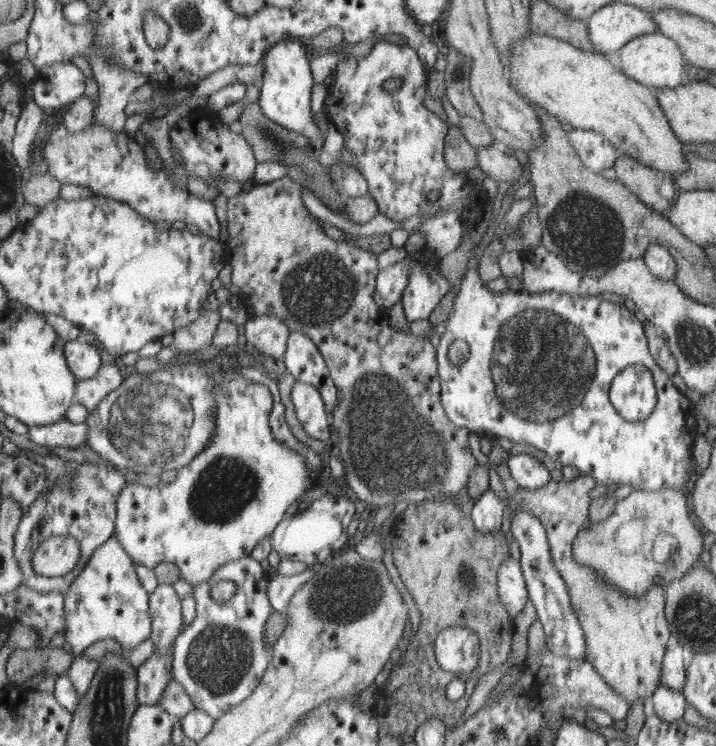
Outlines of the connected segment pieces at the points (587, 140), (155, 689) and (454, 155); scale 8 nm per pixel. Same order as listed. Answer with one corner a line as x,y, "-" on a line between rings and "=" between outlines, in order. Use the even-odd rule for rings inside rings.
570,130
569,138
578,157
594,171
614,168
621,155
608,139
593,131
=
173,650
166,654
152,654
138,668
137,697
143,705
156,705
170,681
170,669
173,669
=
452,127
450,135
446,137
446,161
450,168
459,174
471,171
477,167
476,148
472,147
461,130

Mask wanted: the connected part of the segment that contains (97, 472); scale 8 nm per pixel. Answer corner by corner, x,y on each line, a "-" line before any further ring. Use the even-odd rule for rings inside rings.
103,462
77,463
77,476
70,484
62,483
51,491
43,490
21,516
14,543
15,560
24,573
24,583
41,593
58,591
64,594
71,582
87,566
93,552
108,542
115,534
117,500
128,486
120,468
108,468
-
50,536
73,536
80,544
81,557
78,563
64,576
45,577
33,567
33,556
37,548

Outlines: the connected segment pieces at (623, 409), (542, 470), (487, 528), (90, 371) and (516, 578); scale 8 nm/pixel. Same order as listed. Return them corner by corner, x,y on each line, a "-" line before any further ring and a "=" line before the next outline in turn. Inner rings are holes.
632,364
613,379
609,388
609,400
626,420
636,422
636,404
638,404
638,367
=
512,455
508,461
508,468
520,487
537,489
544,487
550,480
544,463
532,455
=
488,489
473,504
471,515
477,530
480,532
494,532
502,526
504,504
494,492
490,492
490,489
=
80,338
64,342
64,353
67,364
77,379
92,379
100,370
100,354
96,346
80,342
=
509,557
497,572
497,591
506,613
515,618
524,610
529,595
519,560

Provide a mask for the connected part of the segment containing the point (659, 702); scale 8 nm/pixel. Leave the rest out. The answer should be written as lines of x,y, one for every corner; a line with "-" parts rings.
660,685
656,687
650,698
650,712
666,722
674,722
683,718
688,706
685,696
679,690

